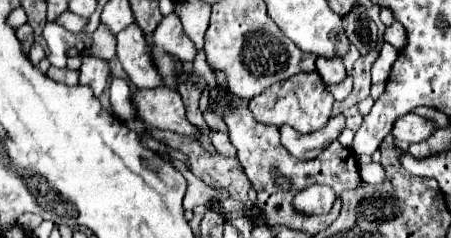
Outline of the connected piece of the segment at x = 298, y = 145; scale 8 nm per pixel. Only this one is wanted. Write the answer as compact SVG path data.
M337 115L329 119L327 127L311 135L299 135L293 127L281 127L279 131L283 147L299 161L309 161L315 159L329 143L333 143L343 129L345 129L345 115Z

